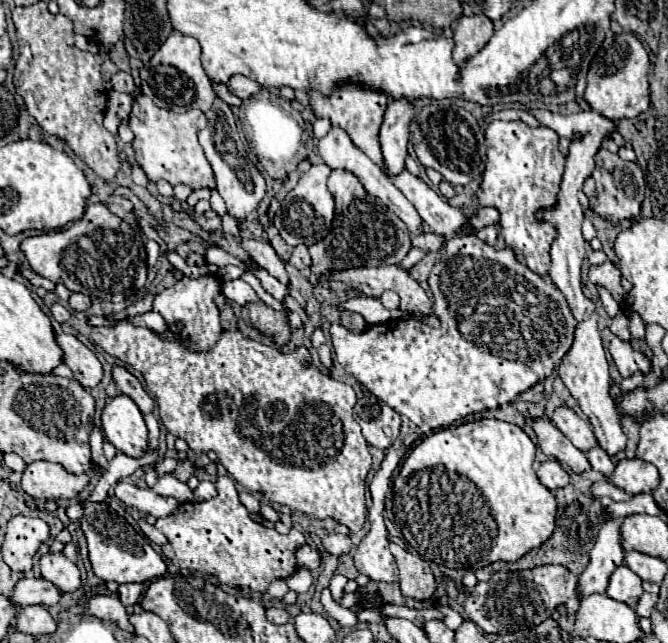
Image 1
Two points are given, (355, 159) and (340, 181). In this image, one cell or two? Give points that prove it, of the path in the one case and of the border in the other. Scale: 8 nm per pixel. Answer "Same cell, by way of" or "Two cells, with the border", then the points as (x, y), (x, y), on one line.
Two cells, with the border (332, 170), (347, 171), (356, 176), (358, 183), (361, 183), (361, 186), (370, 195), (376, 196), (386, 207), (389, 207), (397, 214), (406, 227)

